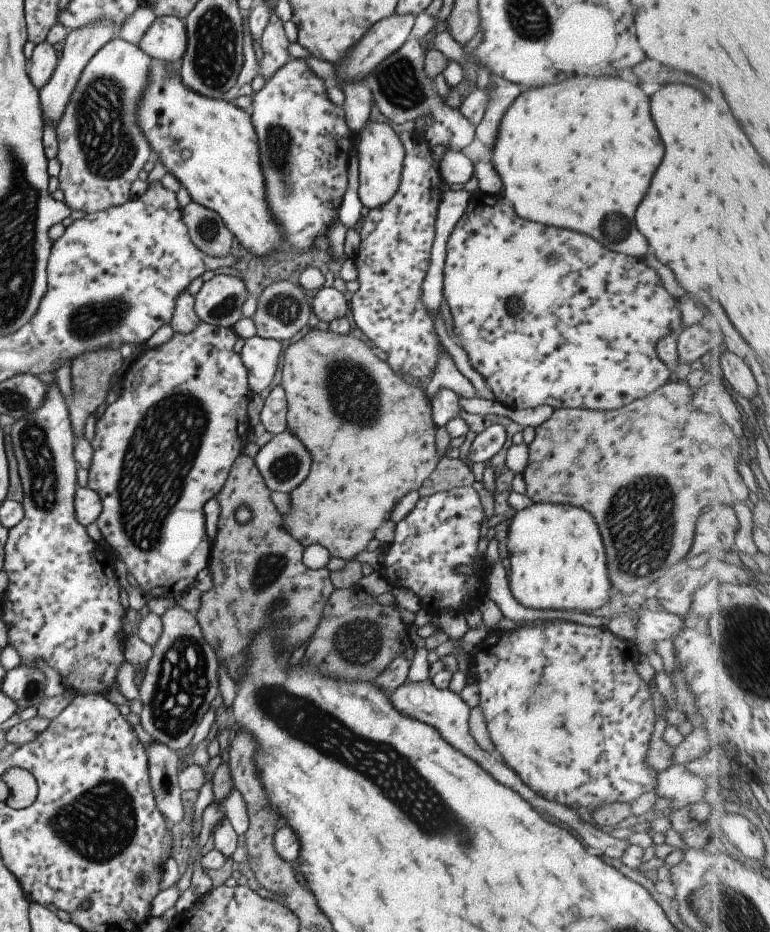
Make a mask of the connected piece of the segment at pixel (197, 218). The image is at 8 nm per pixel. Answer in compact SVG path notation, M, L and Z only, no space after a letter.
M190 201L181 208L181 213L188 228L188 236L196 248L210 256L230 254L230 248L236 241L235 236L226 228L217 212Z

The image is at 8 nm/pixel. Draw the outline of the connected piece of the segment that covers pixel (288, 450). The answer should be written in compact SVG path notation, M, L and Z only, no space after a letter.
M286 429L260 449L255 463L270 492L290 494L306 480L311 456L299 437Z

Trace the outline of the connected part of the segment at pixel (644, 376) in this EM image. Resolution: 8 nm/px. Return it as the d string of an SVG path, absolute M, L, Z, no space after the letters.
M477 192L471 195L464 214L452 229L446 244L445 262L444 300L450 307L454 321L455 340L468 355L472 368L482 374L487 386L490 386L494 400L502 406L521 409L544 404L554 409L612 411L635 400L646 398L674 378L672 371L660 360L656 344L668 334L678 335L685 326L685 321L680 313L679 301L666 292L658 272L650 268L643 258L637 259L614 252L594 238L574 230L550 228L548 225L542 226L540 223L526 220L516 214L512 203L503 196Z

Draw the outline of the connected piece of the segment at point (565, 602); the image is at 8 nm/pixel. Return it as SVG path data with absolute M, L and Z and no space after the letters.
M532 502L528 508L511 512L507 528L507 547L510 556L509 589L512 596L524 607L534 610L578 610L594 612L608 604L612 590L606 549L594 517L580 506Z

